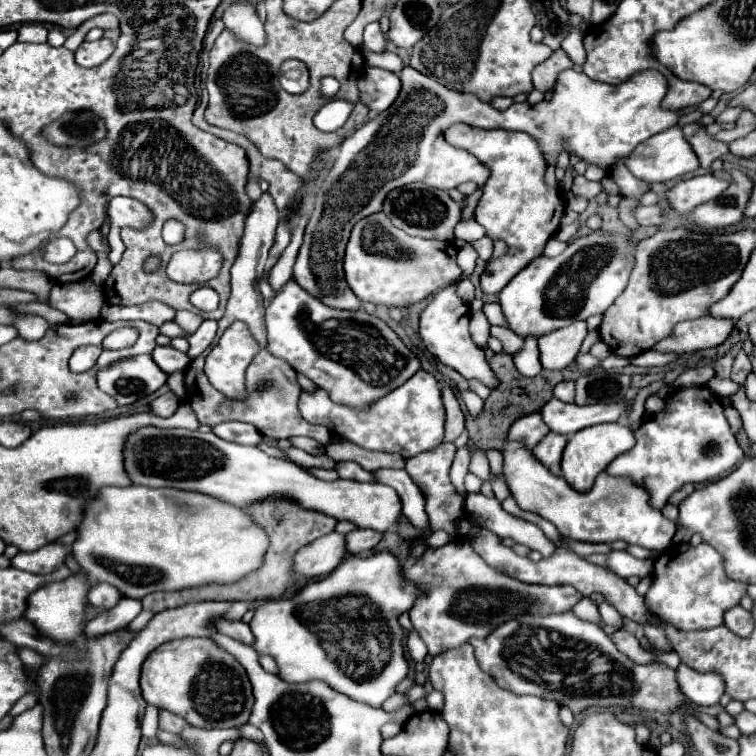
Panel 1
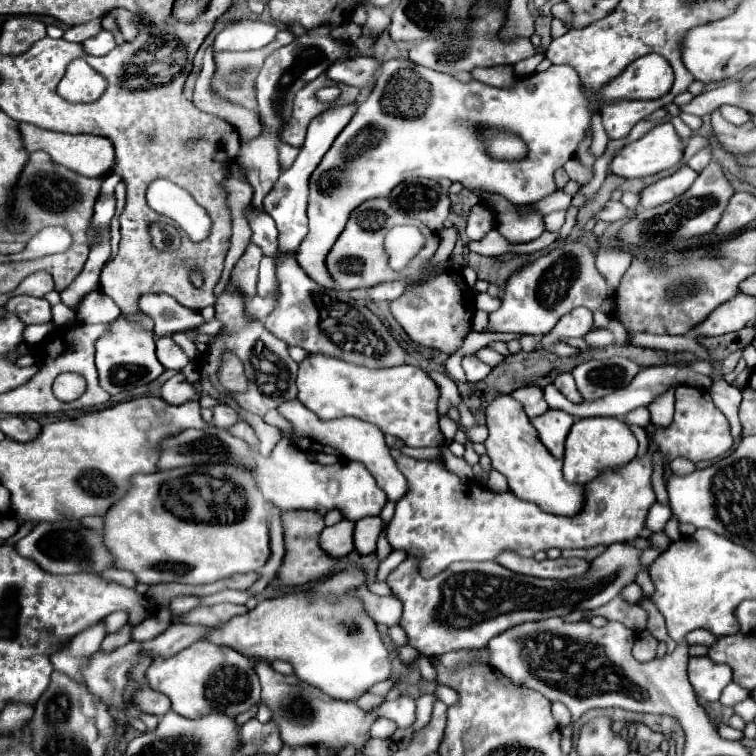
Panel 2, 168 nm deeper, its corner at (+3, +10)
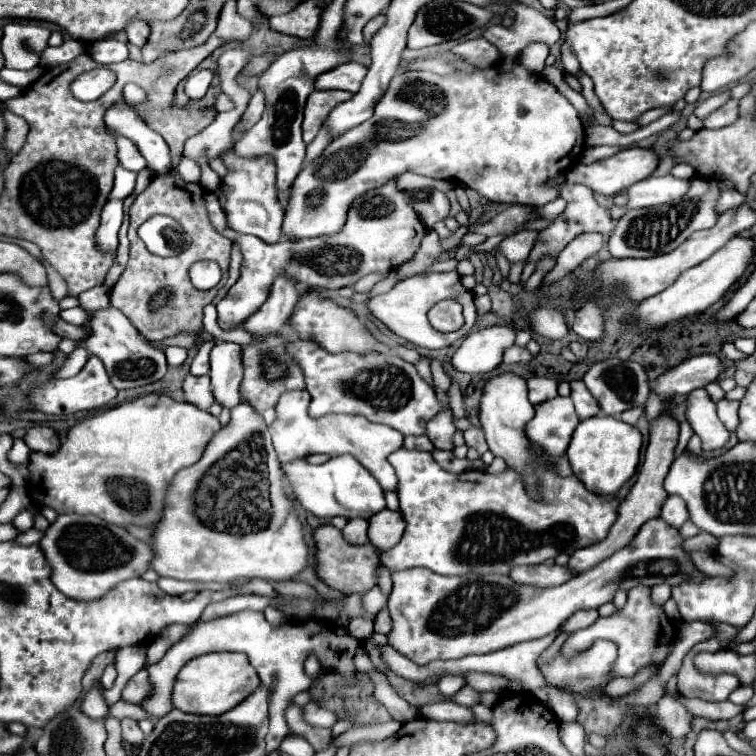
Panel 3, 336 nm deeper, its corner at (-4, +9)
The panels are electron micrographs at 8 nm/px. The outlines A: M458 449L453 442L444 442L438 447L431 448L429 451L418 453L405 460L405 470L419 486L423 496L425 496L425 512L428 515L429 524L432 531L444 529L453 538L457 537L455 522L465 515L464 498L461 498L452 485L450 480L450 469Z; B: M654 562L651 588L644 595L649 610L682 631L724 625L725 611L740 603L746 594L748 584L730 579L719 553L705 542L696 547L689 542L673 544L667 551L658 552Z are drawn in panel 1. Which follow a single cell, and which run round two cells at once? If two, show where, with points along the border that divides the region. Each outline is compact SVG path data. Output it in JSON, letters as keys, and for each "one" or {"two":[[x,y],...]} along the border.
{"A":"one","B":"one"}

